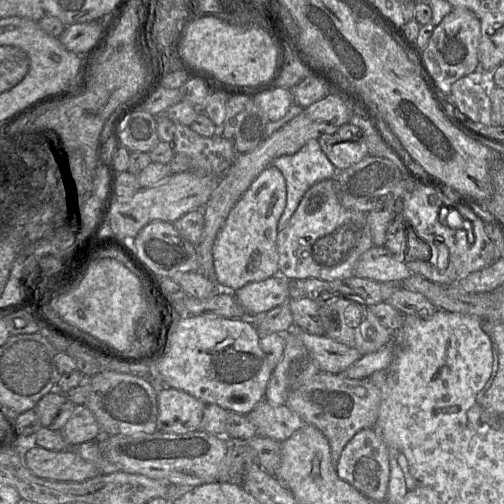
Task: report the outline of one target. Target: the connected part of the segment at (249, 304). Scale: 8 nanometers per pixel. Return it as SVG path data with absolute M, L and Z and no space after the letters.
M277 273L261 281L250 282L232 292L248 316L261 316L289 300L289 279Z

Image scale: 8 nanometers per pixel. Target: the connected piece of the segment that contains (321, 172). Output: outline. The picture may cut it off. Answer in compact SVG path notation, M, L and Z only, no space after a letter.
M317 138L310 139L293 154L275 158L271 165L281 171L287 189L286 205L277 224L278 231L285 227L305 192L315 183L334 177L338 171L321 149Z

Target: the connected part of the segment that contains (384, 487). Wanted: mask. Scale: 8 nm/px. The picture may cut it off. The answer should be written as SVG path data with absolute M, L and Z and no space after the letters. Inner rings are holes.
M372 428L358 431L343 448L336 464L338 476L374 501L384 501L387 497L390 478L388 450L384 442Z

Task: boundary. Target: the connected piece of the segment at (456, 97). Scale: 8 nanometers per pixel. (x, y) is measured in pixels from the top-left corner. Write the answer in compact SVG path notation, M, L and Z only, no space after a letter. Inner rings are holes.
M477 69L453 83L450 99L475 123L492 125L491 92L496 87L495 70Z

